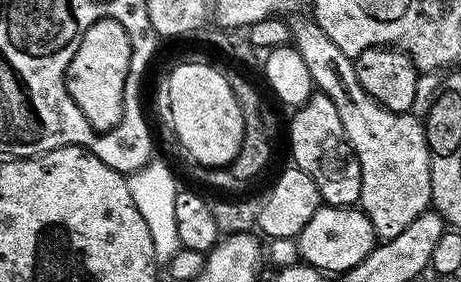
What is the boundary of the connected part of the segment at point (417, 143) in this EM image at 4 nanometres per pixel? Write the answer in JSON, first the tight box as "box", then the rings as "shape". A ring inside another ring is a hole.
{"box":[290,16,431,239],"shape":[[[314,16],[290,18],[291,41],[295,50],[301,55],[301,59],[305,63],[305,67],[309,67],[309,75],[313,82],[314,88],[329,95],[329,99],[333,99],[333,107],[337,107],[337,115],[341,115],[341,127],[345,127],[345,135],[351,144],[351,151],[361,163],[361,191],[359,192],[359,205],[365,211],[365,215],[369,215],[369,219],[375,228],[376,238],[386,239],[393,235],[401,235],[401,231],[405,231],[405,227],[409,227],[409,223],[413,223],[413,219],[417,219],[417,215],[421,215],[431,205],[431,149],[427,146],[427,135],[425,125],[418,116],[411,113],[394,113],[389,111],[381,103],[377,103],[377,99],[373,99],[373,95],[369,95],[365,91],[365,87],[361,87],[361,83],[357,79],[357,71],[352,58],[345,55],[345,51],[341,51],[341,47],[337,47],[337,43],[333,43],[333,39],[329,39],[329,35],[325,35],[325,31],[321,31],[321,27],[316,23]]]}

